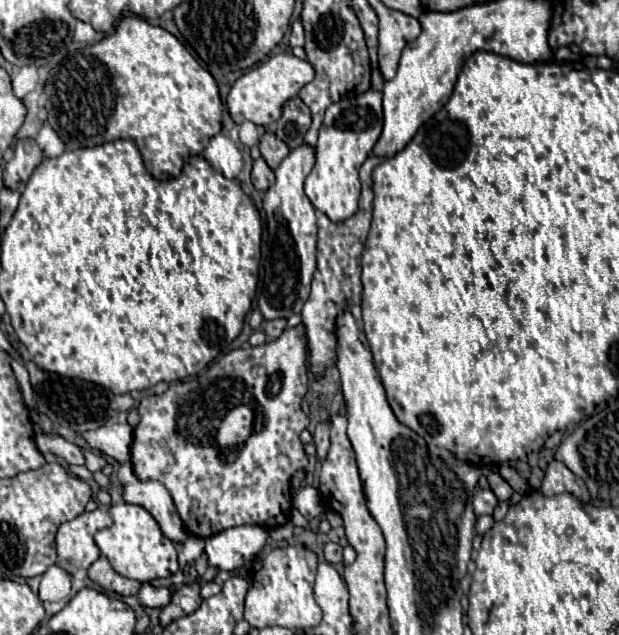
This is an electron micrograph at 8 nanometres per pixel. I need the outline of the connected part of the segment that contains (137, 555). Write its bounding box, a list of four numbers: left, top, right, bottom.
[95,503,179,583]

